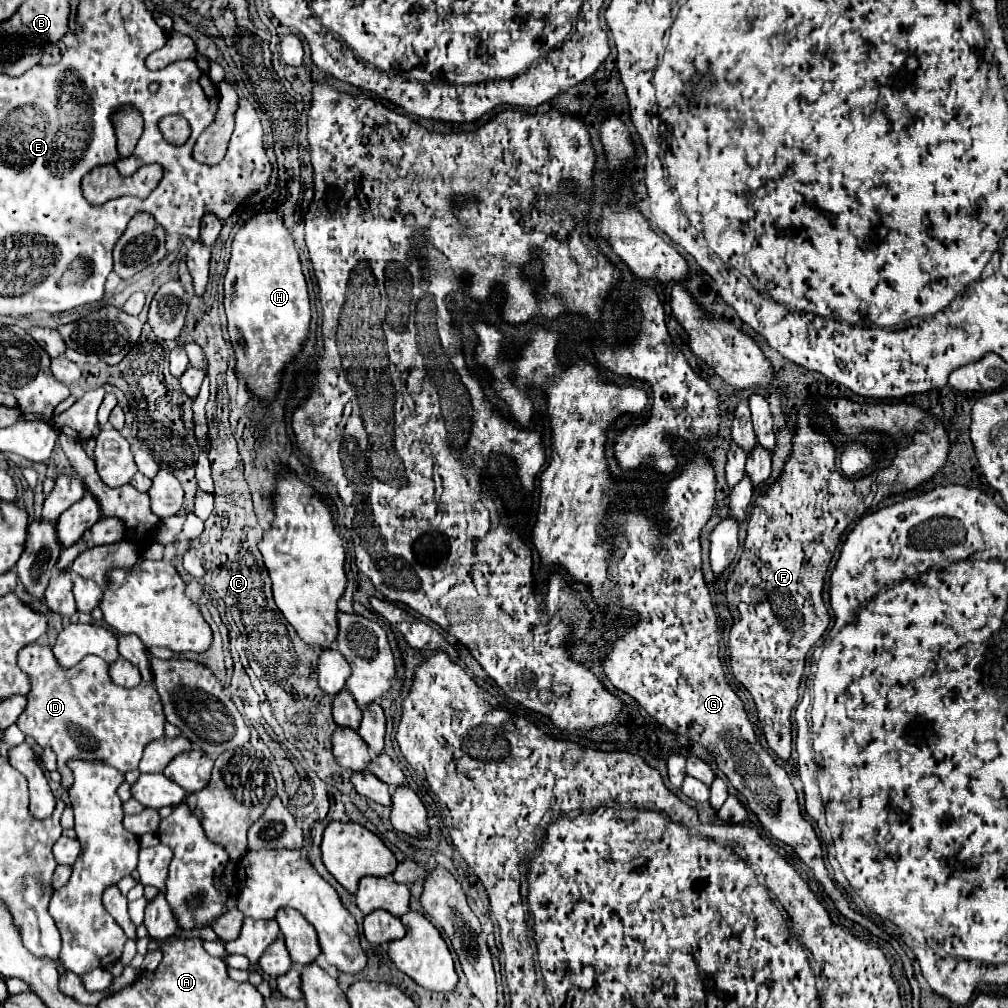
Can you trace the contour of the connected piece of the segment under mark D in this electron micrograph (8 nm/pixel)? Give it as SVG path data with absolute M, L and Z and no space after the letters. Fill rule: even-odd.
M32 643L26 647L26 651L18 653L18 665L20 669L32 679L32 691L28 695L28 707L18 719L18 727L36 739L40 747L52 747L58 755L58 773L62 775L60 785L62 789L68 789L72 785L72 771L68 769L66 761L70 757L82 757L82 759L102 759L108 765L120 769L120 771L132 771L138 769L140 757L144 747L164 737L164 713L160 697L156 695L154 685L138 685L134 689L118 687L112 683L108 675L108 663L102 661L96 655L88 655L72 669L62 669L52 655L52 649L48 645Z

